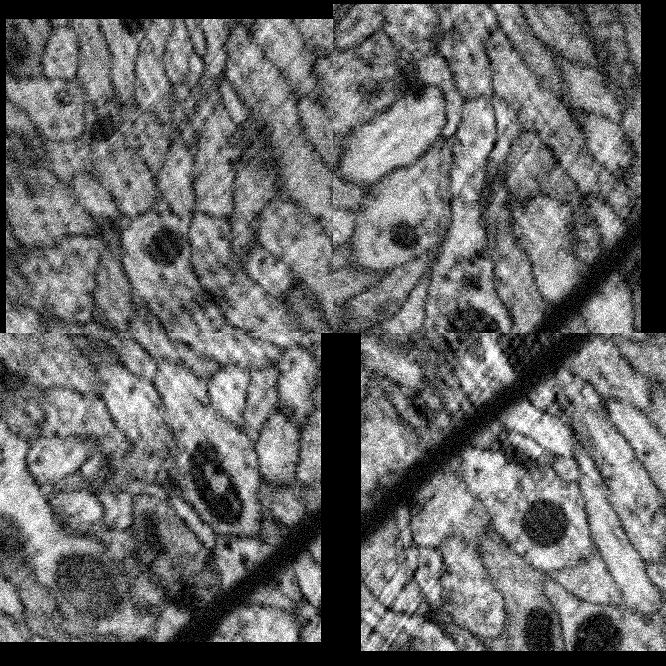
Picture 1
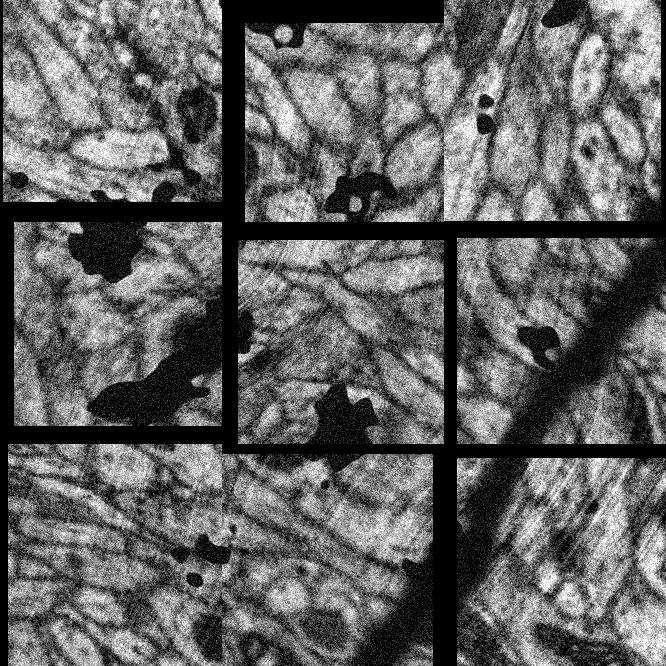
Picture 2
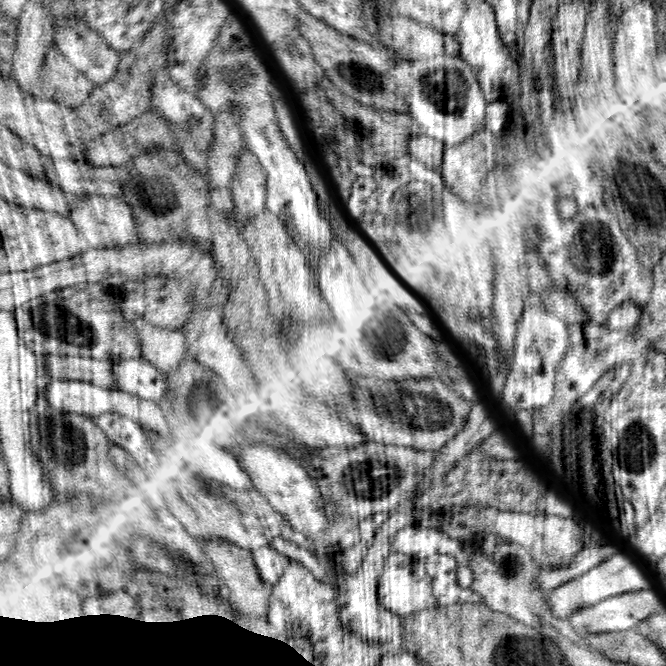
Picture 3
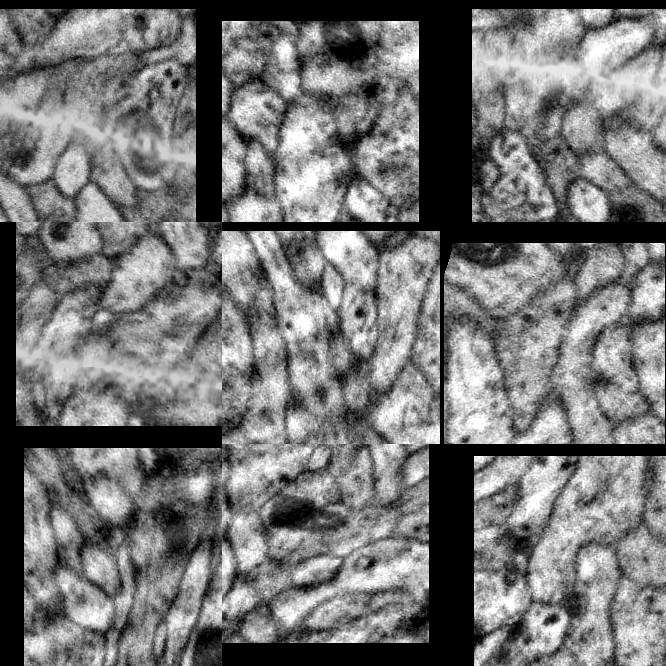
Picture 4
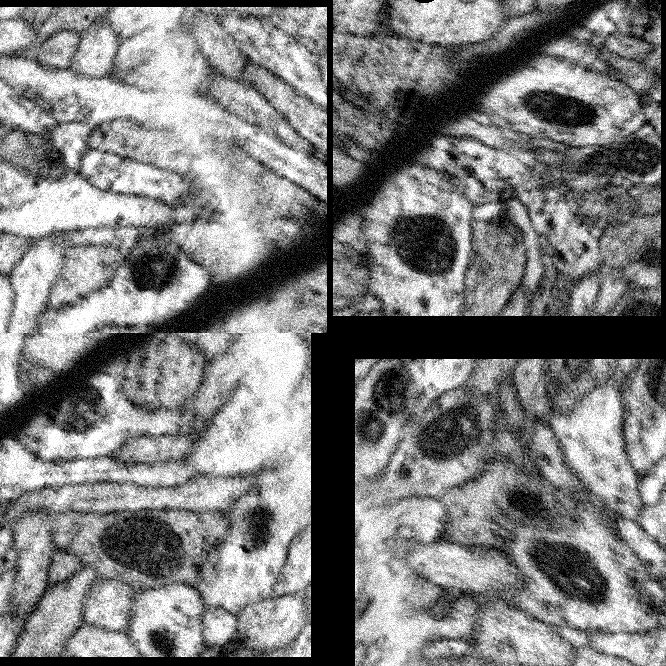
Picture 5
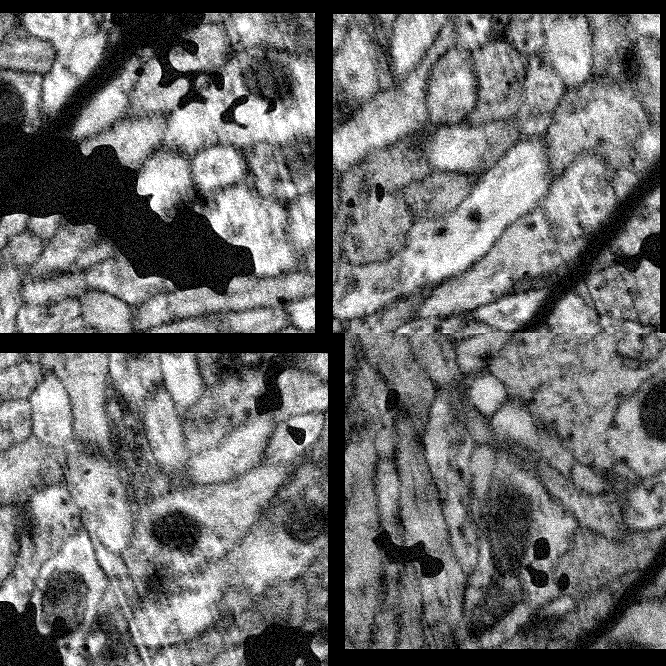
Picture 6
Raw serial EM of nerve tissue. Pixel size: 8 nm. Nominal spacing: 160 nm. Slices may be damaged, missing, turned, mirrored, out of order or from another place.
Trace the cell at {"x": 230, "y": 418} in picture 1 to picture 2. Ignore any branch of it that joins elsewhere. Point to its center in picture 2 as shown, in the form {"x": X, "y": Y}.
{"x": 348, "y": 245}

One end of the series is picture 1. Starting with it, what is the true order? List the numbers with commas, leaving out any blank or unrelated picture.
1, 4, 2, 3, 5, 6

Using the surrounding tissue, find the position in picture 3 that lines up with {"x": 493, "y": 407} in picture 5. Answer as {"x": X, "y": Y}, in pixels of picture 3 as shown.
{"x": 453, "y": 427}

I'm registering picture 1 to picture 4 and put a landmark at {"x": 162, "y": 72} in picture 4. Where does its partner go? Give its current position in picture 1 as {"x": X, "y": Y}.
{"x": 464, "y": 264}

